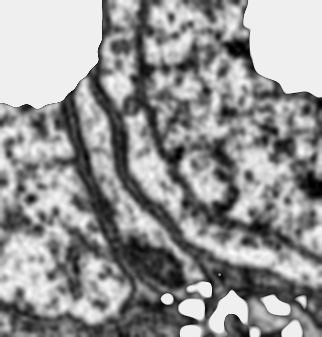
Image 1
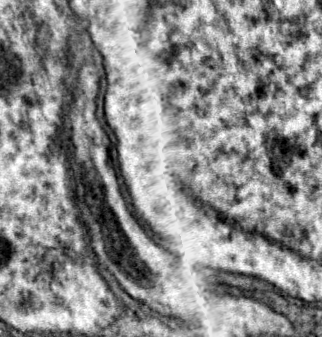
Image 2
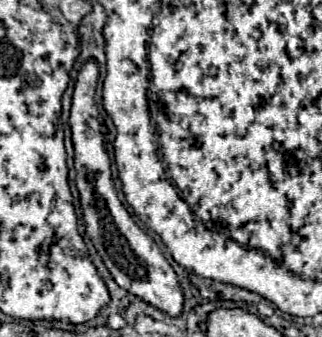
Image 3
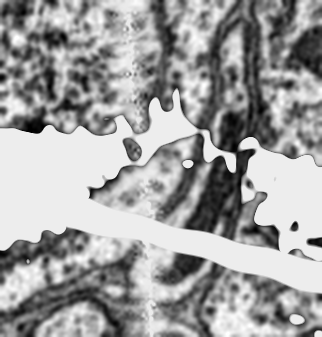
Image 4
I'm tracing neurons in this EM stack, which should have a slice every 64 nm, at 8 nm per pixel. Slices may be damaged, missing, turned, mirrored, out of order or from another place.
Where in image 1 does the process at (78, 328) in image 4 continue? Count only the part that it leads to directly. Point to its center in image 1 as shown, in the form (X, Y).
(260, 314)

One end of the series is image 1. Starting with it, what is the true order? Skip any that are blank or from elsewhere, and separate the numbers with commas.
1, 3, 2, 4

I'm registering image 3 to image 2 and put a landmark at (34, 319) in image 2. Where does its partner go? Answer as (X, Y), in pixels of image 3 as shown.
(19, 299)

